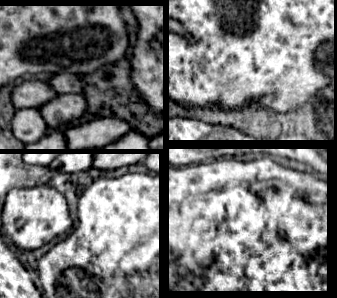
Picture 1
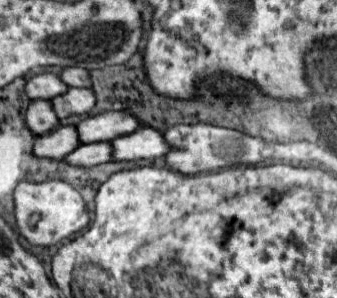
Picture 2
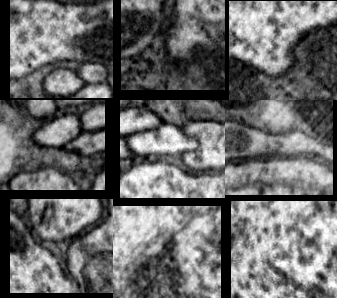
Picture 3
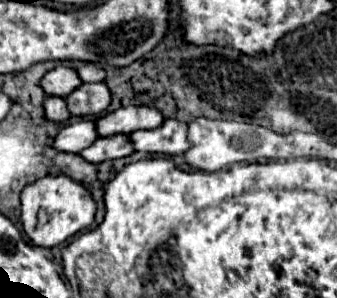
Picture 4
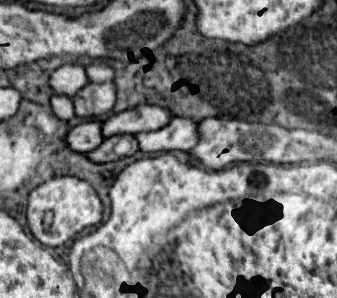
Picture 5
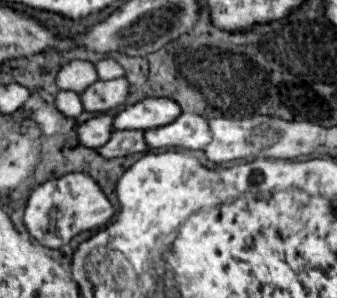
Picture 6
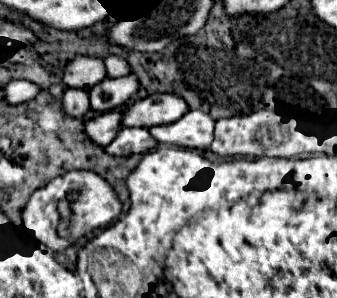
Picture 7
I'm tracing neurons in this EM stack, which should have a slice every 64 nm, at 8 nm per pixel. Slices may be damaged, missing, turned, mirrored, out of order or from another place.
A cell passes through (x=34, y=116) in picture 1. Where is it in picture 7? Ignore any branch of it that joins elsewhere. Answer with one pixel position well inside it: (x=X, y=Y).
(x=76, y=101)

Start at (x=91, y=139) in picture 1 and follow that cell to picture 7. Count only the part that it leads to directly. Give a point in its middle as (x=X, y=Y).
(x=165, y=108)

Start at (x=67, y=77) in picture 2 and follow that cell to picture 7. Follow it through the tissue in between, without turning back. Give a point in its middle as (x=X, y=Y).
(x=116, y=67)

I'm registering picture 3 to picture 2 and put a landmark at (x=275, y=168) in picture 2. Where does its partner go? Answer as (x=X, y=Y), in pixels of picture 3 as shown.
(x=270, y=164)

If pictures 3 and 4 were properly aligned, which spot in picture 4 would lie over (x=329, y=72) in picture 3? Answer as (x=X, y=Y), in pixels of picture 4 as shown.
(x=325, y=72)

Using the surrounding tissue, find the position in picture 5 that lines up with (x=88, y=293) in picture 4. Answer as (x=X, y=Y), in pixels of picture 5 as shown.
(x=88, y=291)

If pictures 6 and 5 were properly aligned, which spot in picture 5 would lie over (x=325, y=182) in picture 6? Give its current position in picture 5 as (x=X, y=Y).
(x=329, y=187)

